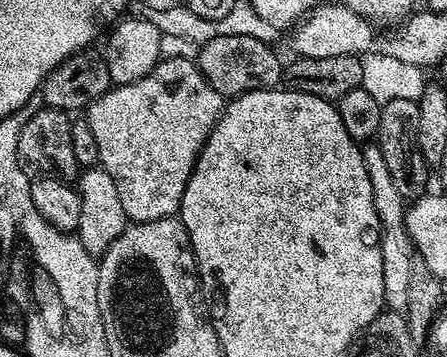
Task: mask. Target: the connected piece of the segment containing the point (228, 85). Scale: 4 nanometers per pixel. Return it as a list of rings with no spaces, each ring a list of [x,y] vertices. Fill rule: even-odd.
[[[255,37],[212,38],[196,49],[195,63],[203,78],[223,98],[242,96],[245,92],[258,92],[261,88],[276,88],[283,80],[283,60],[280,60],[268,43]]]

